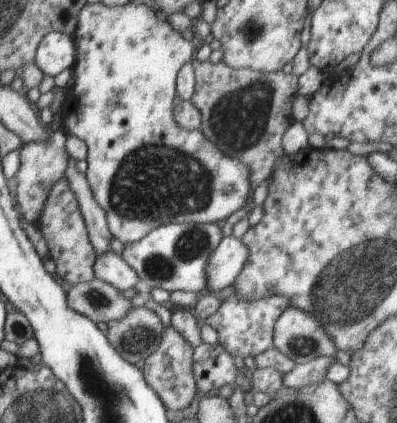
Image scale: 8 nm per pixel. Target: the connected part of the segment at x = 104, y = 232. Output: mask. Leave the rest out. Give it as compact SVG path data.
M69 158L69 166L64 177L69 181L70 189L76 194L95 254L100 257L112 251L113 235L110 233L107 224L107 215L96 203L85 174L81 174L77 170L76 161L72 158Z

